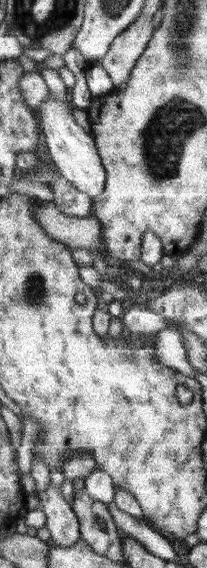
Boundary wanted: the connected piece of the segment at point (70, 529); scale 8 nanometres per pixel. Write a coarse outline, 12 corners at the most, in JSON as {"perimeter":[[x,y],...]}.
{"perimeter":[[53,485],[36,493],[47,515],[49,542],[63,548],[82,539],[79,518]]}

